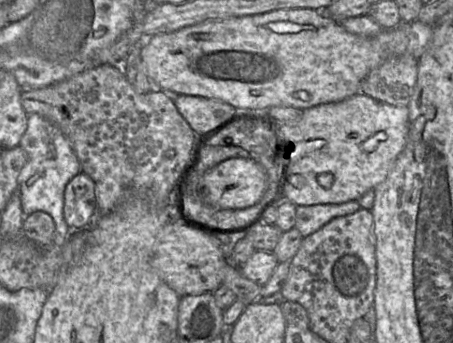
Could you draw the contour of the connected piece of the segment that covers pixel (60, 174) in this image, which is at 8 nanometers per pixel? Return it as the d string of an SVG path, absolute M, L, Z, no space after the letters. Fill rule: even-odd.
M35 113L28 115L28 125L19 147L27 154L27 162L18 176L18 192L23 214L27 217L36 211L48 213L55 223L51 245L60 246L65 243L72 231L63 215L65 188L73 177L82 172L81 164L70 142L60 129Z

